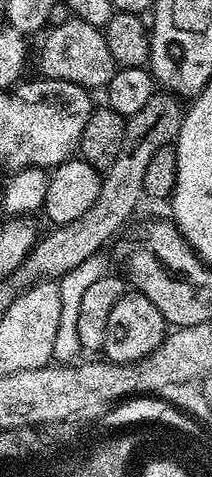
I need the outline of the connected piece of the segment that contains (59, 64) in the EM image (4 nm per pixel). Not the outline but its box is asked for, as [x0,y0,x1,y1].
[39,19,117,90]

